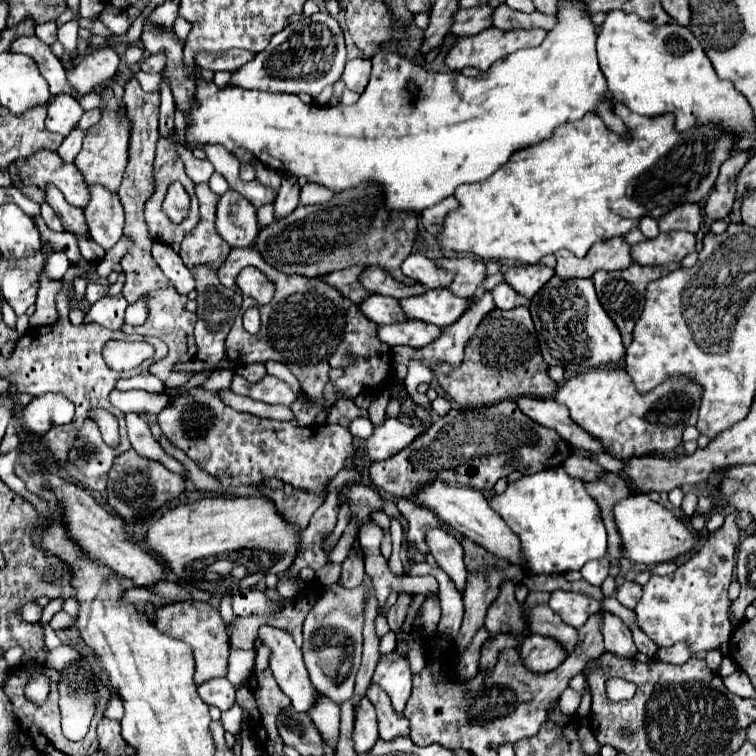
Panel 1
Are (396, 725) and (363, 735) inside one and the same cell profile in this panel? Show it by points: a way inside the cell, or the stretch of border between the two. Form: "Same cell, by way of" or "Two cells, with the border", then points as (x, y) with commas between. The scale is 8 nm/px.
Two cells, with the border (366, 697), (368, 697), (370, 699), (370, 702), (372, 702), (372, 704), (375, 706), (378, 719), (380, 739)

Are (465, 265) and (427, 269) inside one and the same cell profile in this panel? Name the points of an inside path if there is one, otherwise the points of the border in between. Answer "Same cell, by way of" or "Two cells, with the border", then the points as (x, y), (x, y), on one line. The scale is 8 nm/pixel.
Two cells, with the border (437, 261), (437, 263), (441, 265), (443, 269), (449, 269), (452, 272), (456, 273), (455, 281), (450, 288)

